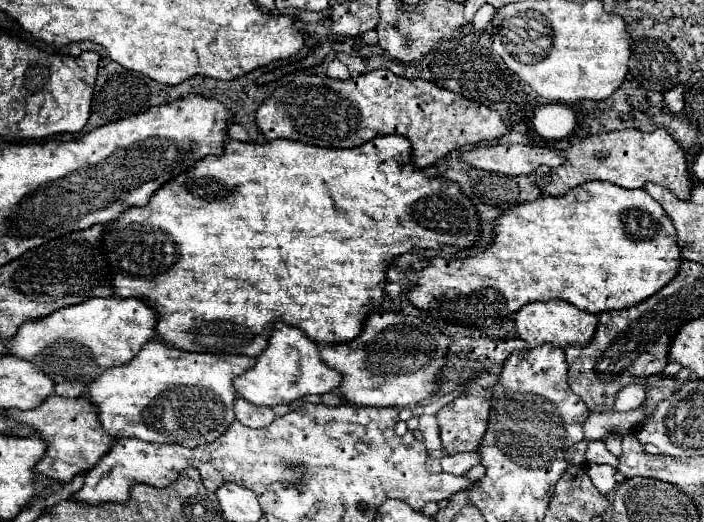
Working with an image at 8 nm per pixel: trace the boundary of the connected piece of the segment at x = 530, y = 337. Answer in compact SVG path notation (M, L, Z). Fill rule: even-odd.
M549 300L549 302L531 302L525 304L521 310L517 310L515 314L515 328L521 340L525 340L531 348L541 346L545 342L551 344L561 344L561 348L571 346L571 344L587 344L587 340L591 340L591 336L595 334L595 326L597 326L597 316L583 312L575 306L571 306L565 300Z

